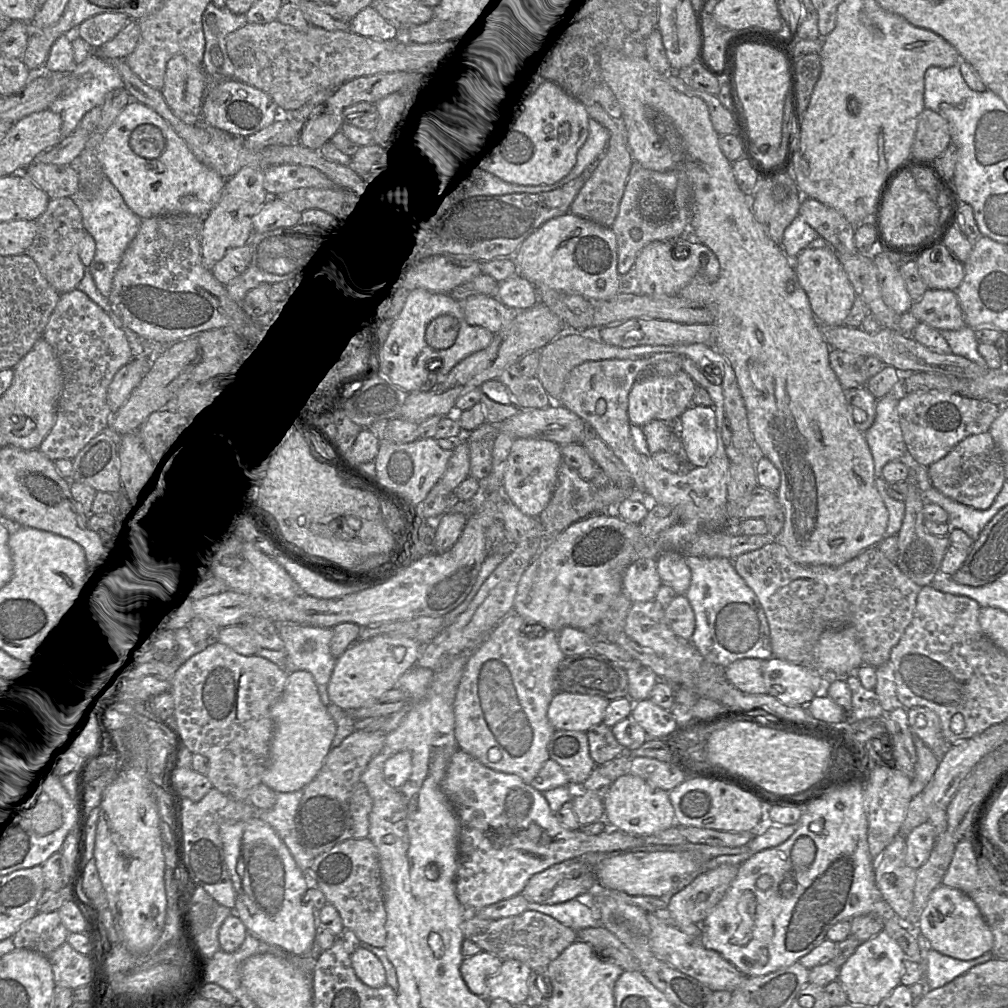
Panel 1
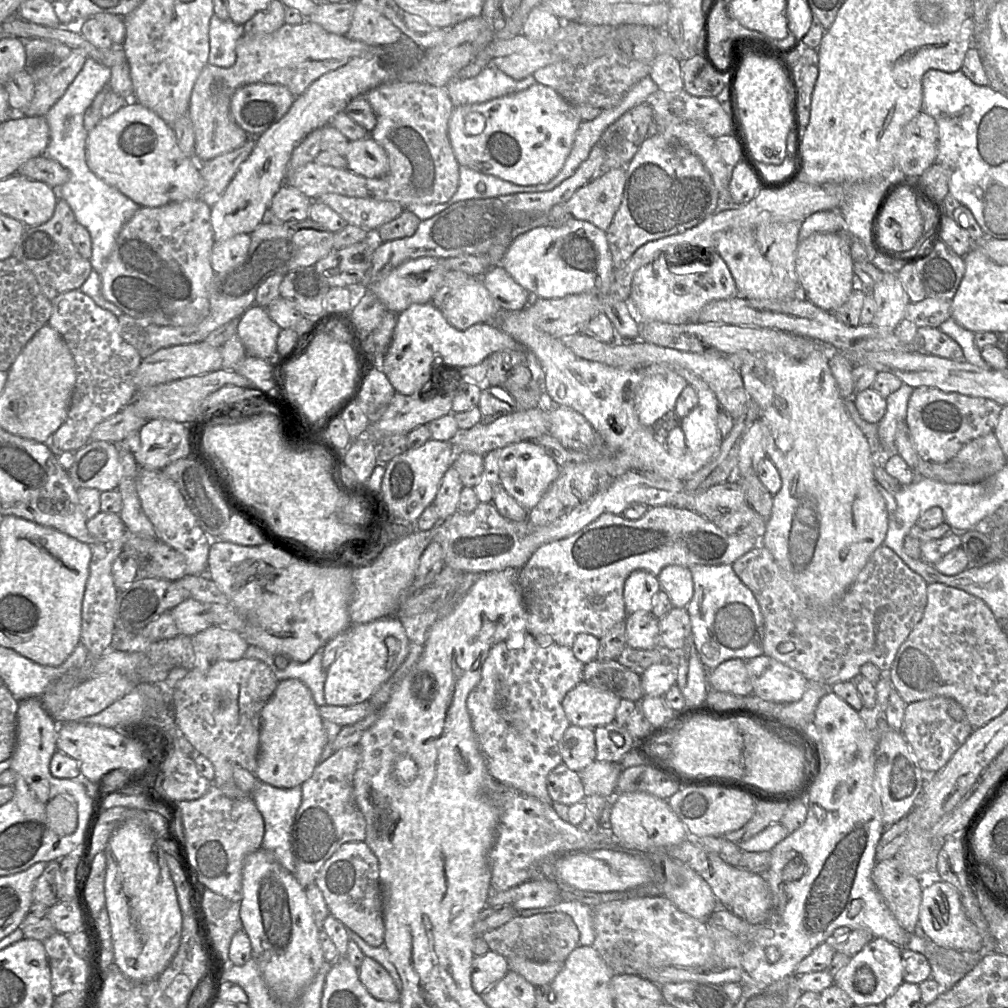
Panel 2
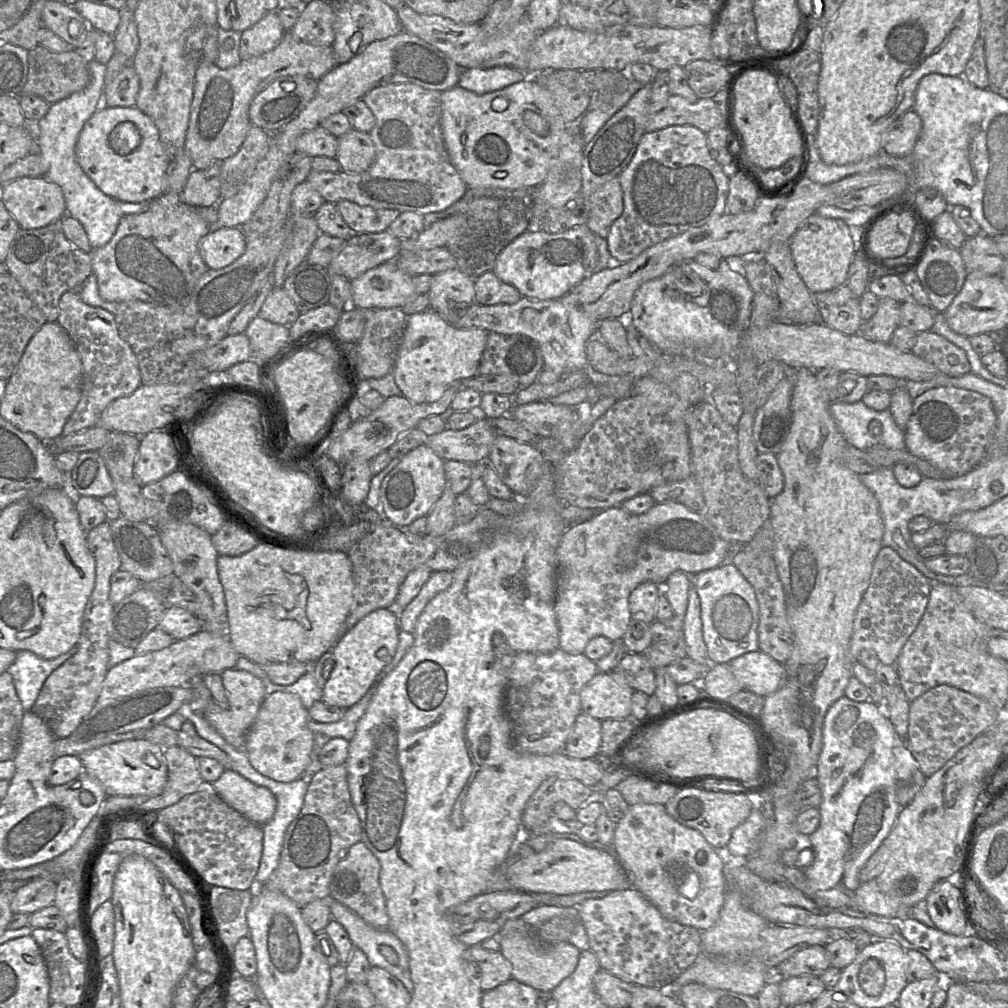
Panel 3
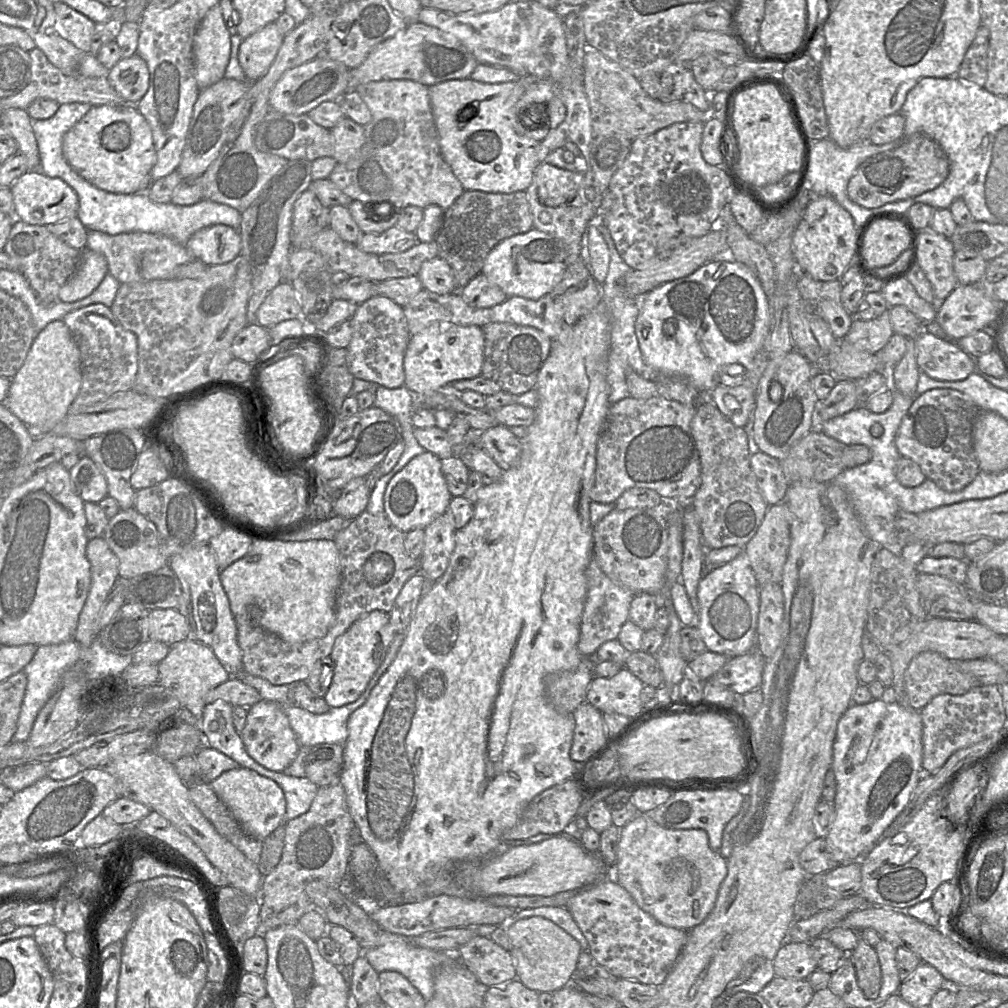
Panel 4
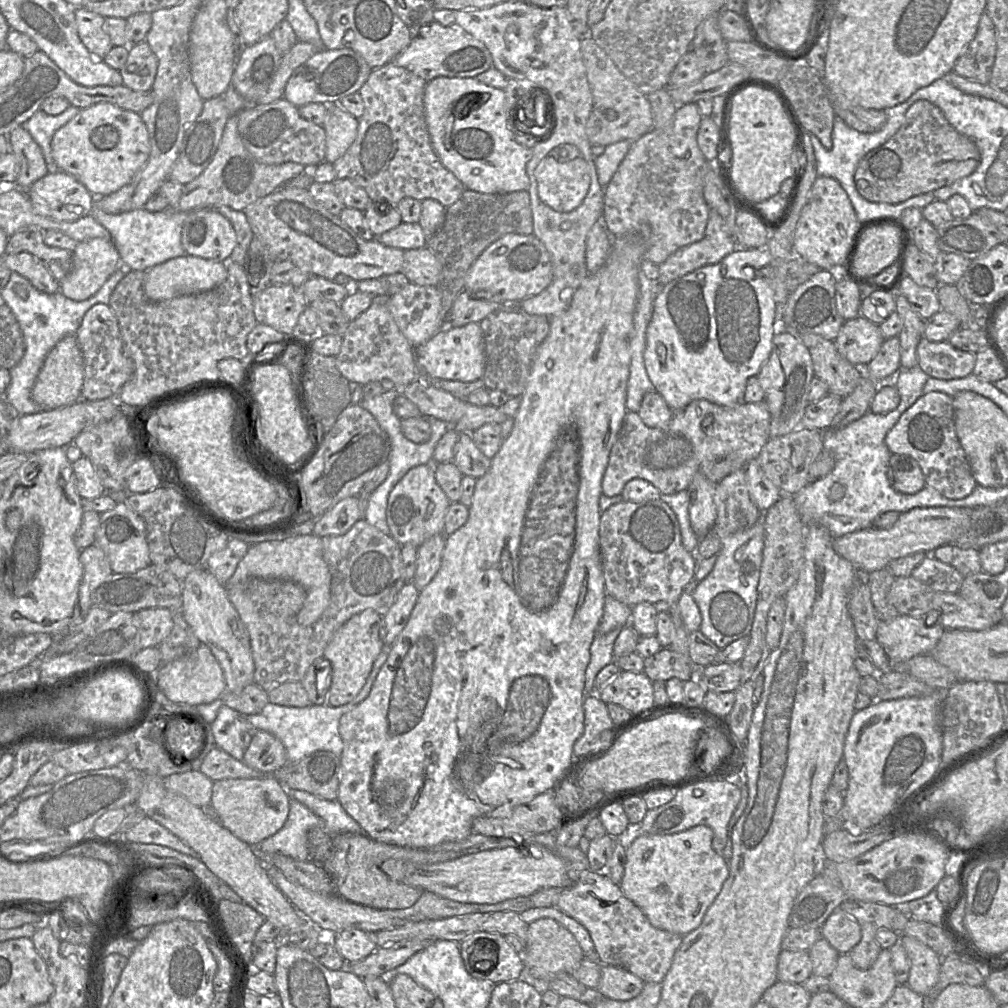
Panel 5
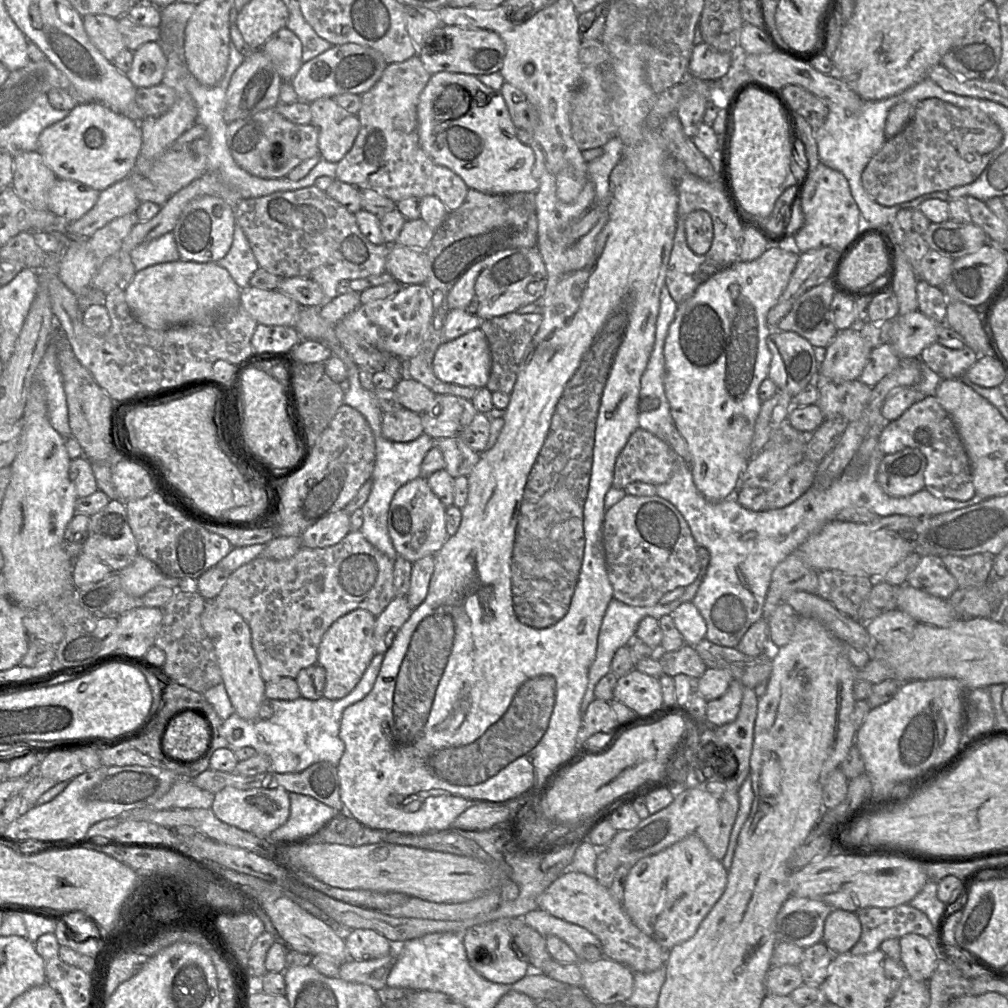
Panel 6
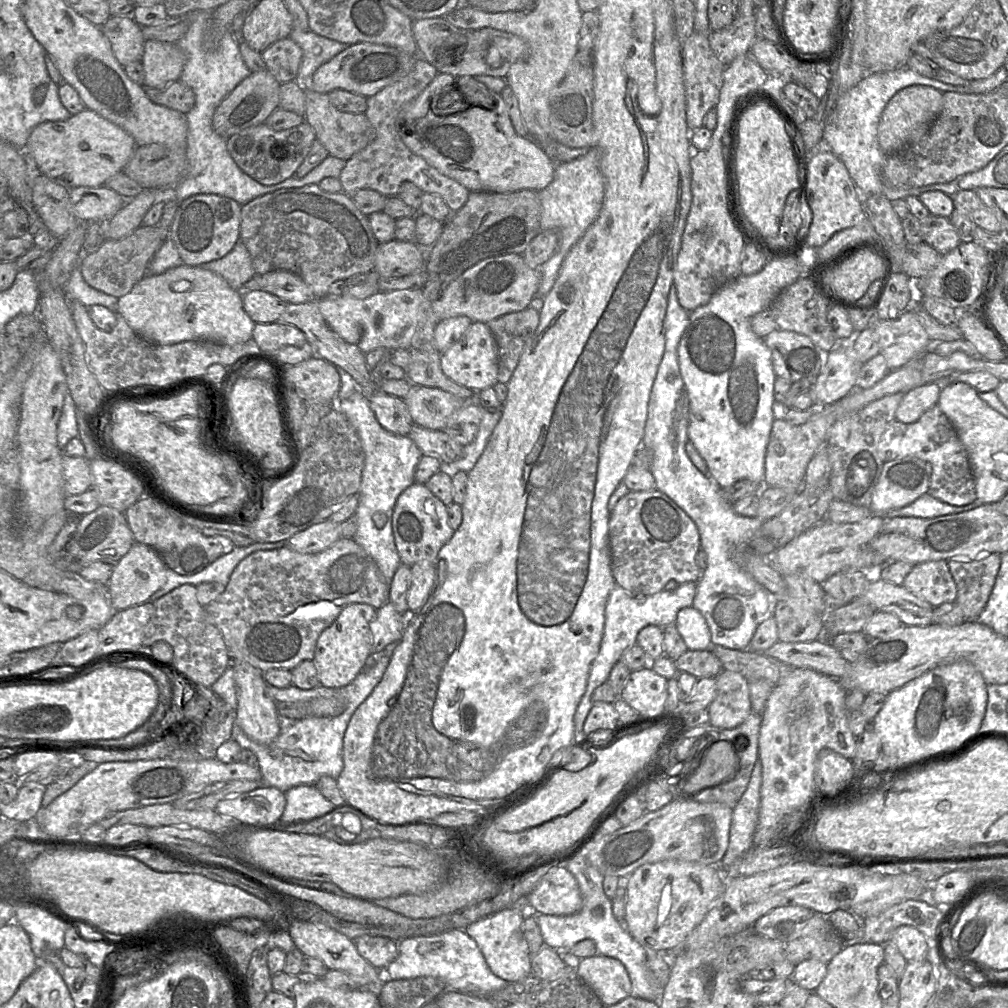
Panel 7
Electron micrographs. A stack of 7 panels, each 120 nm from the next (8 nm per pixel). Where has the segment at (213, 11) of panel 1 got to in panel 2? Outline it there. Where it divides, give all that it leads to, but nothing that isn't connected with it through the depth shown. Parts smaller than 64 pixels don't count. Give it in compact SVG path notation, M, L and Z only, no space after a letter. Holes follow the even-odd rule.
M213 15L210 20L210 52L208 63L223 68L230 68L236 62L236 43L245 34L244 25L222 20Z

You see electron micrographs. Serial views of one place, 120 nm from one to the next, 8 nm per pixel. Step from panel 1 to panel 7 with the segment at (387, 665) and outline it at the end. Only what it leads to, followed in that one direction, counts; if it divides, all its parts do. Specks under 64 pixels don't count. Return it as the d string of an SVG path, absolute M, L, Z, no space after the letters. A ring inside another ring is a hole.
M353 603L345 607L335 621L319 636L313 662L316 666L320 685L327 688L341 688L350 684L363 670L371 654L371 623L376 618L376 609L365 603Z

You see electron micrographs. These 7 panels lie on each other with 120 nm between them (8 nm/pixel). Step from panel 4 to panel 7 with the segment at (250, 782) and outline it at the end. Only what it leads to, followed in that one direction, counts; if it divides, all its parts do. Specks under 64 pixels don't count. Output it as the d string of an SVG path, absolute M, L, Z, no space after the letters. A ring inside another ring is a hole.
M276 787L259 788L220 801L216 812L247 826L272 826L279 823L286 806L286 795Z

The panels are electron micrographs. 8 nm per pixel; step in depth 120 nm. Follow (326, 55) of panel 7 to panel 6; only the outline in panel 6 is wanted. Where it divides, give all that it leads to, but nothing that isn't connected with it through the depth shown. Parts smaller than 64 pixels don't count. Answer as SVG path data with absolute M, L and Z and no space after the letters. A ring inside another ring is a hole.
M301 11L289 14L286 27L301 41L303 63L310 61L332 48L332 45L329 42L317 35L314 29L304 19Z

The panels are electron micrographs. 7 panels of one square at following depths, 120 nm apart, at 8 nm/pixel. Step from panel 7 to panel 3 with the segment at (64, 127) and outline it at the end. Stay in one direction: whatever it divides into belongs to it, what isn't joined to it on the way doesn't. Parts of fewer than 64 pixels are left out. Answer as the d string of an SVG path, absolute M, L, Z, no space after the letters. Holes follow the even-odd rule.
M102 105L84 124L75 155L88 177L111 198L129 203L150 202L165 193L165 174L172 158L152 119L136 106Z

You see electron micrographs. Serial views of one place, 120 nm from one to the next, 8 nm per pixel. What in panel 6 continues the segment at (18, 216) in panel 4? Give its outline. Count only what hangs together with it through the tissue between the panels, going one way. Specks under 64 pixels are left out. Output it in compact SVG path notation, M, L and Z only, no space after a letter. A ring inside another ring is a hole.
M57 178L48 193L48 210L72 222L89 212L99 195L99 191L81 182Z

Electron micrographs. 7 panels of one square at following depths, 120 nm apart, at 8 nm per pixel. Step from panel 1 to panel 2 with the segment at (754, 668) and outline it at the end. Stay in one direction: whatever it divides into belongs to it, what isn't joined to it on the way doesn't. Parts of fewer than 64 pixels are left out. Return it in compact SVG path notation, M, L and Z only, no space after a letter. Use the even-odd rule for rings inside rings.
M739 658L726 660L713 670L709 670L708 684L709 689L728 692L737 696L753 693L746 660Z

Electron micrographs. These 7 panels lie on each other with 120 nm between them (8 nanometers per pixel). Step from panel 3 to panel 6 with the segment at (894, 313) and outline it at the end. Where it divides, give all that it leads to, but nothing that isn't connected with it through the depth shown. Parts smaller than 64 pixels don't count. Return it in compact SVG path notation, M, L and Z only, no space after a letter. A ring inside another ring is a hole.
M858 325L838 330L826 348L819 374L835 382L859 379L872 349L862 338Z

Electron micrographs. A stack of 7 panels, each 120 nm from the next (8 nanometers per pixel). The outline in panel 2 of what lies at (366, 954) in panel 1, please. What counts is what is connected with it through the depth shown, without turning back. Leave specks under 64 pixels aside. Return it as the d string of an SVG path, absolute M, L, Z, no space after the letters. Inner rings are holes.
M365 956L358 975L367 991L376 999L388 1002L399 1002L400 991L397 989L387 970L374 959Z

